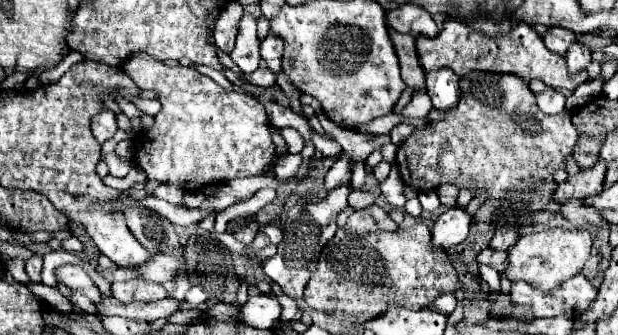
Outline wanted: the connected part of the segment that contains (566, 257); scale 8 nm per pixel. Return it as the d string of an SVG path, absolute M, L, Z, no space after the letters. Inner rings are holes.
M542 230L536 234L522 236L514 248L508 252L508 268L506 268L506 278L510 282L528 282L538 290L552 290L564 280L576 276L586 260L590 258L590 248L592 248L592 236L586 230Z

